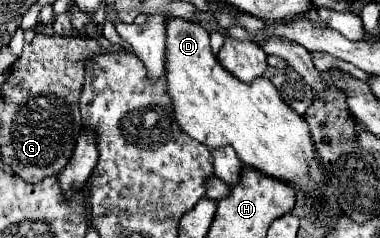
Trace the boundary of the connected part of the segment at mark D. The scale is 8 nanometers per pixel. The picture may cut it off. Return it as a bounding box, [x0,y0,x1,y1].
[165,18,325,198]

